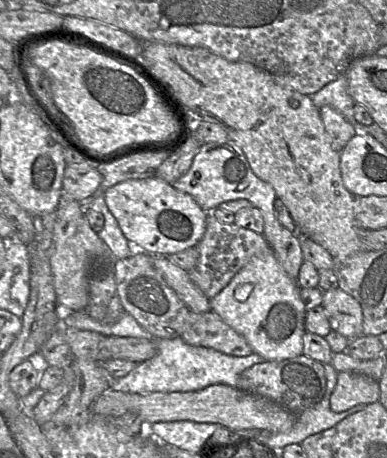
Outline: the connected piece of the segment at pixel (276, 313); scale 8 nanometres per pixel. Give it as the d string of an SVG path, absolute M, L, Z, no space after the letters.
M274 253L252 257L216 296L209 299L210 309L245 338L253 350L266 361L284 360L302 354L306 309L300 298L300 287L280 266Z

